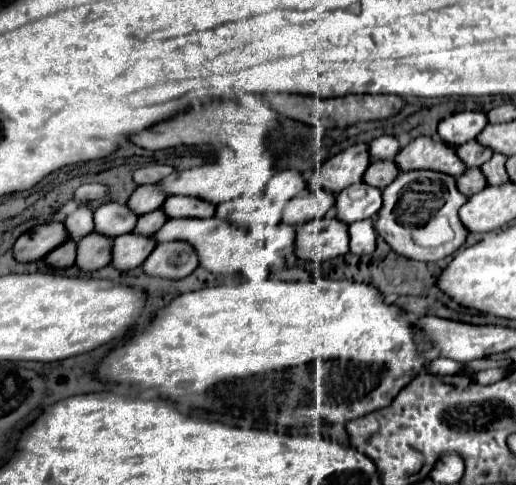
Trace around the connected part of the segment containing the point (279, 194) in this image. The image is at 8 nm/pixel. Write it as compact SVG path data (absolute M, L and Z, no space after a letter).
M285 169L285 171L279 171L277 175L271 177L271 181L267 183L265 187L265 195L273 201L289 201L301 193L305 193L307 185L303 189L299 189L299 175L297 171L293 169Z

